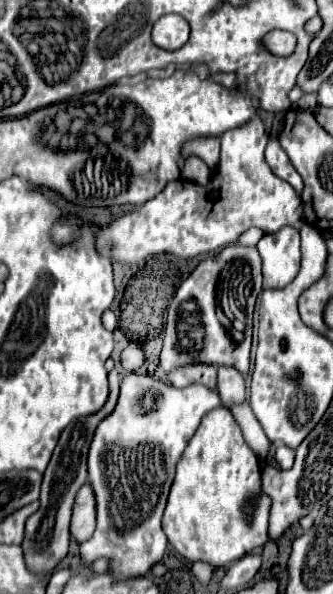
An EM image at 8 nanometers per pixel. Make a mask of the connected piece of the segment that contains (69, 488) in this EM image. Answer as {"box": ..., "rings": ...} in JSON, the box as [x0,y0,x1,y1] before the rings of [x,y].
{"box":[21,371,121,575],"rings":[[[111,371],[109,373],[109,399],[107,403],[93,415],[81,417],[73,423],[69,423],[61,437],[59,443],[53,451],[53,457],[49,461],[49,467],[45,471],[43,477],[43,485],[41,485],[41,507],[37,513],[33,513],[27,523],[25,523],[25,539],[21,543],[21,549],[25,553],[25,561],[29,565],[29,569],[35,575],[51,575],[53,569],[61,563],[61,559],[67,555],[67,547],[69,547],[69,519],[71,519],[71,507],[73,507],[73,499],[77,495],[77,491],[81,489],[81,485],[87,481],[87,451],[89,451],[89,443],[93,439],[93,433],[99,425],[99,421],[103,421],[117,403],[117,395],[119,395],[119,381],[121,375],[119,371]]]}

